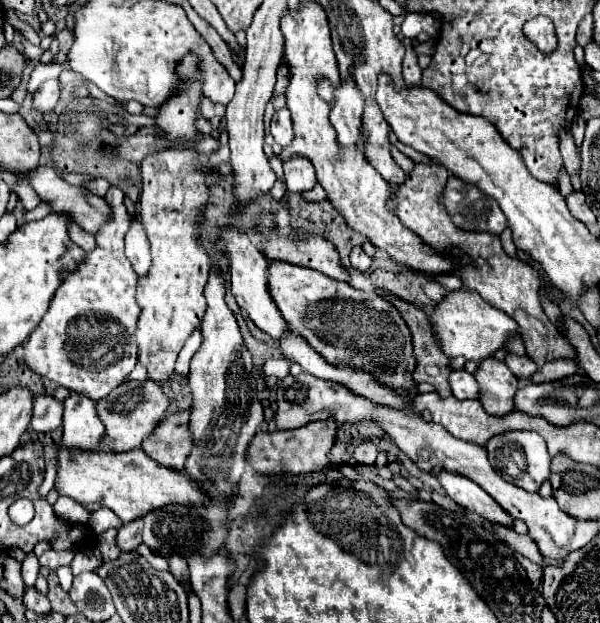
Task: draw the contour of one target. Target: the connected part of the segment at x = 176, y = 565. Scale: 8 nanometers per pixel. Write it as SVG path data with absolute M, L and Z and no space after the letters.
M177 553L169 555L169 567L171 567L171 573L179 579L179 581L189 581L189 569L187 569L187 561L183 557L179 557Z

